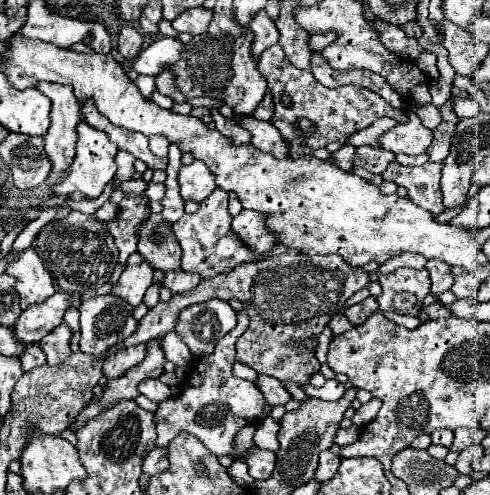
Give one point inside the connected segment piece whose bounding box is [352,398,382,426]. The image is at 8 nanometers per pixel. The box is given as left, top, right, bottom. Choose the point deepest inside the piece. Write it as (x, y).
(367, 412)

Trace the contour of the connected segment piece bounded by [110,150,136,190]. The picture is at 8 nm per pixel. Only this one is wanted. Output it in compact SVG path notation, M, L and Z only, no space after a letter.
M120 150L118 154L116 154L116 162L118 162L118 172L116 172L116 176L112 178L112 190L118 190L120 188L120 184L124 184L124 182L128 182L128 180L132 180L132 176L134 176L134 162L136 162L136 158L134 158L134 154L130 154L130 152L126 152L126 150Z

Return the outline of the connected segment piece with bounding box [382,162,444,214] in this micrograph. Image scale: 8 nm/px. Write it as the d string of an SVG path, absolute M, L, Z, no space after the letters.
M392 162L382 178L404 186L410 200L418 206L430 210L432 214L440 214L444 210L440 192L440 168L442 162L426 162L422 166L402 166L398 162Z

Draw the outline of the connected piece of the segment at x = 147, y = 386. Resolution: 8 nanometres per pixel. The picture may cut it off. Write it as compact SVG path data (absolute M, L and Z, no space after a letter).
M150 378L146 382L140 382L138 390L140 390L140 394L144 394L146 398L150 398L154 402L162 402L162 400L166 400L170 396L168 386L162 384L158 378Z

